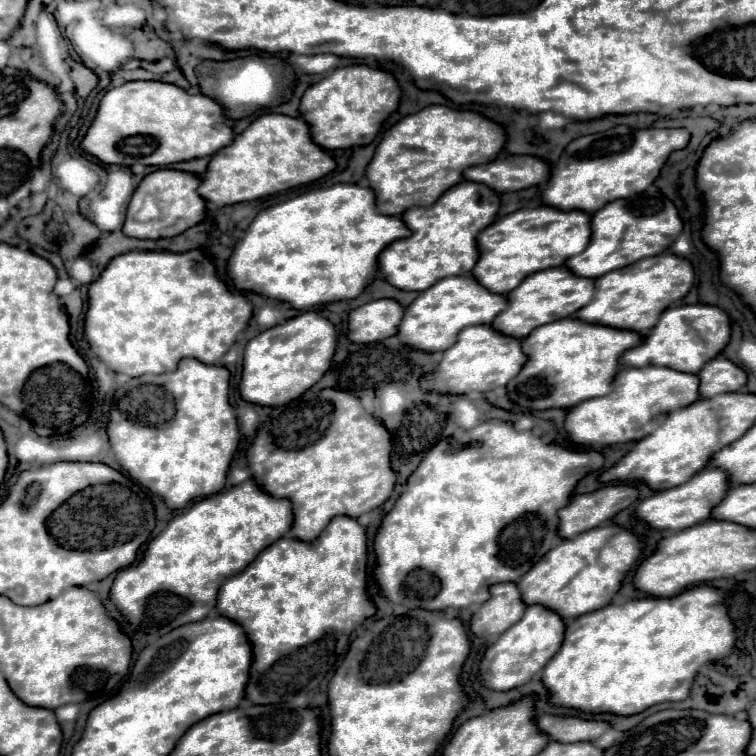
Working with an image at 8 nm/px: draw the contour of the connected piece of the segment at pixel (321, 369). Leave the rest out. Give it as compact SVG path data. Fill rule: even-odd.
M304 312L284 324L264 330L244 350L240 394L246 402L280 406L296 400L312 388L332 366L336 352L336 328L318 312Z

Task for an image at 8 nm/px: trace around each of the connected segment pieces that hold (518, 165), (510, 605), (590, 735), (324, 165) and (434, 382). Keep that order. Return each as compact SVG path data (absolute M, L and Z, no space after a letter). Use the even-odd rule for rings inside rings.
M500 154L494 162L468 168L464 178L488 184L496 192L516 192L548 182L550 166L536 156Z
M514 582L494 584L490 588L492 598L482 604L482 608L472 616L472 632L476 636L500 636L504 634L526 610L520 590Z
M540 714L538 724L540 730L548 732L550 740L560 742L596 740L604 732L612 730L612 726L606 720L586 720L578 716L556 716L556 714Z
M264 114L258 120L254 120L242 134L238 134L228 148L222 148L220 152L212 156L208 164L208 172L202 176L200 194L216 206L250 202L250 200L272 196L296 186L312 184L324 178L326 174L330 174L334 168L336 168L336 160L314 142L312 128L304 118L292 118L284 114Z
M468 326L460 332L458 342L444 352L444 358L438 366L436 374L422 376L424 390L448 392L448 394L468 394L468 392L488 392L496 386L506 386L512 378L520 374L524 364L528 362L526 352L522 350L522 340L514 336L506 336L488 326Z

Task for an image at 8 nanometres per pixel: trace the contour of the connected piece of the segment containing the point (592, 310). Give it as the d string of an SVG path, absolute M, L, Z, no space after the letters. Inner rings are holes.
M664 252L660 256L638 260L628 268L620 268L616 272L608 272L596 278L594 300L580 312L576 312L576 316L584 322L646 334L656 326L656 320L660 320L660 312L664 312L664 308L672 304L682 302L682 298L690 292L692 286L694 286L692 262L676 254Z

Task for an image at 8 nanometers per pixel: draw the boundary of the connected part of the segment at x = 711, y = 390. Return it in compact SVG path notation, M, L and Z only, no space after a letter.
M724 356L710 360L698 372L698 378L700 378L702 398L708 398L708 396L712 398L712 396L726 394L726 392L738 392L748 382L746 370L742 370L740 366L736 366L732 360Z

